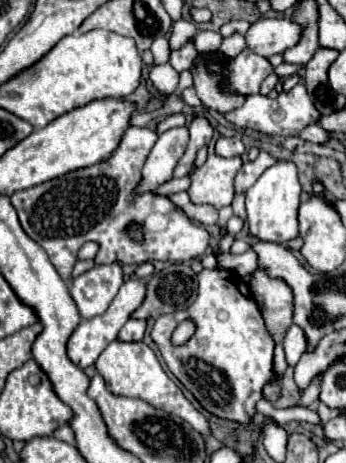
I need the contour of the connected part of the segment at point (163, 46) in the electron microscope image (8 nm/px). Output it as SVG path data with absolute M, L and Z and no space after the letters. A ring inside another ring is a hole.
M158 38L158 40L154 40L154 44L152 44L150 50L152 50L152 54L154 54L154 64L156 64L156 66L168 62L170 46L168 46L168 40L166 40L166 38Z

